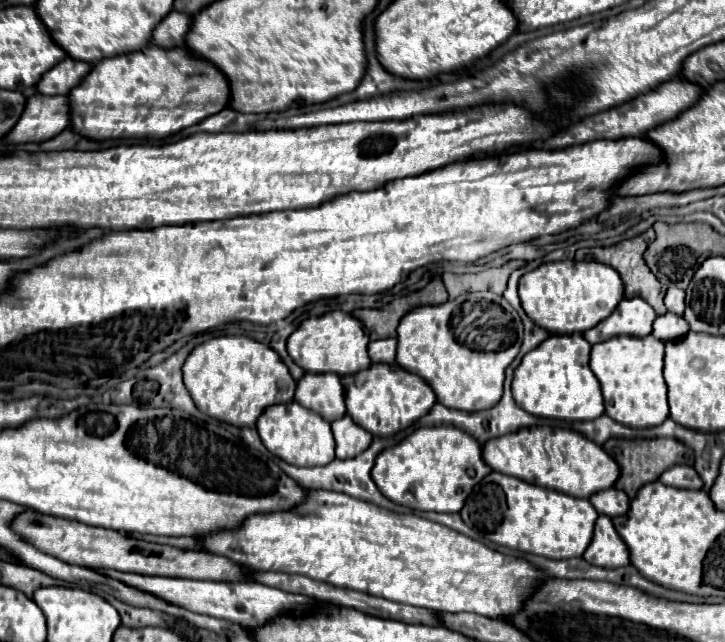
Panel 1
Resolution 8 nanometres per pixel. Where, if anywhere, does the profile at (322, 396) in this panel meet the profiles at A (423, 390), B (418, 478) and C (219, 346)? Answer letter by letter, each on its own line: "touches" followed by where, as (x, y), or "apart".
A: touches (344, 395)
B: apart
C: touches (294, 390)

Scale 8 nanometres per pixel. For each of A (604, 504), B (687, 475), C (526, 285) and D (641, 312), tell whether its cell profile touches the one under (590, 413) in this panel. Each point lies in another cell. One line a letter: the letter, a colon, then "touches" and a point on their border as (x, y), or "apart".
A: apart
B: apart
C: touches (567, 334)
D: touches (586, 339)

